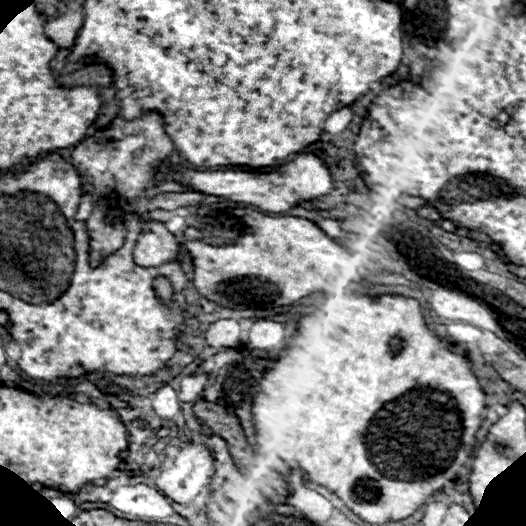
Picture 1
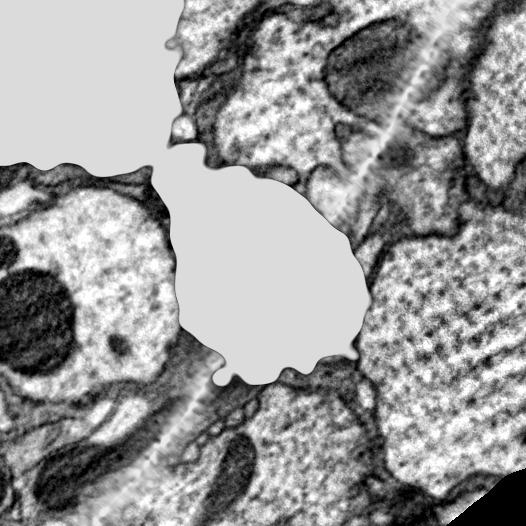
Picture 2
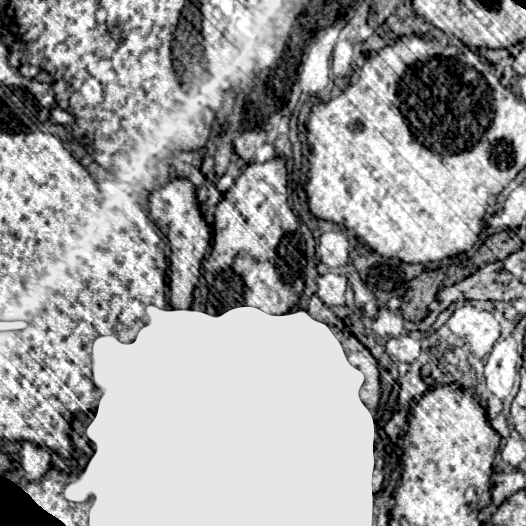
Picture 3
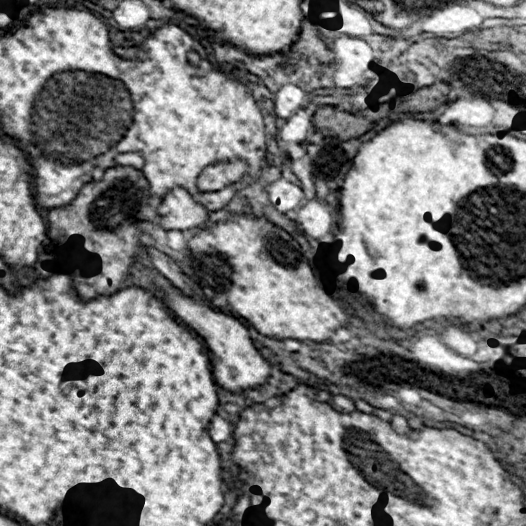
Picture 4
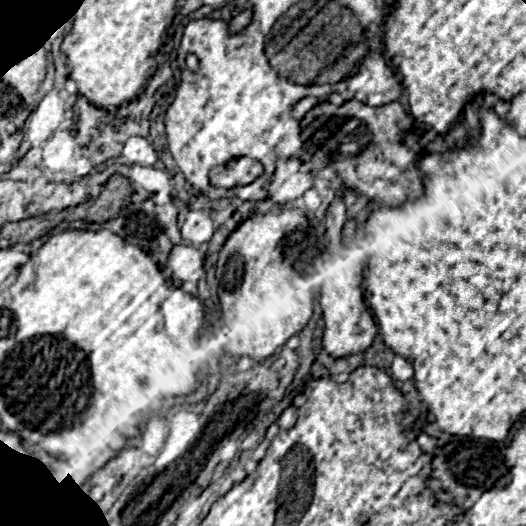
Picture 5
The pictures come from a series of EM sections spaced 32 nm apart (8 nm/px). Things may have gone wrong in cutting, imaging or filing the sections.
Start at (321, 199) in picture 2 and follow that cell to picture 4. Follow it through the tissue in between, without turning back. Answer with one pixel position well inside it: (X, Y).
(177, 211)

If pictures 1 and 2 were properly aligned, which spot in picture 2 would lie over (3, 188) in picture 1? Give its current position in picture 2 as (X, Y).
(457, 63)

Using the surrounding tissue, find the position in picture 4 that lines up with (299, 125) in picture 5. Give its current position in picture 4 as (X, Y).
(143, 172)

